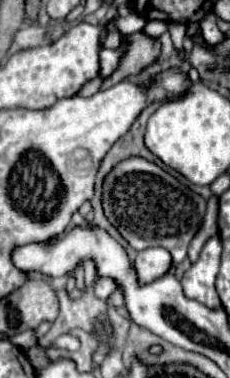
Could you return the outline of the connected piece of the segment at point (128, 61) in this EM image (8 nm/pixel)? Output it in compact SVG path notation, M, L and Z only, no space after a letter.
M139 30L135 34L123 36L123 40L127 42L127 50L123 52L117 70L103 80L101 88L111 88L113 84L121 82L131 74L137 74L141 68L153 64L159 58L159 52L161 52L159 38L151 38L143 30Z

